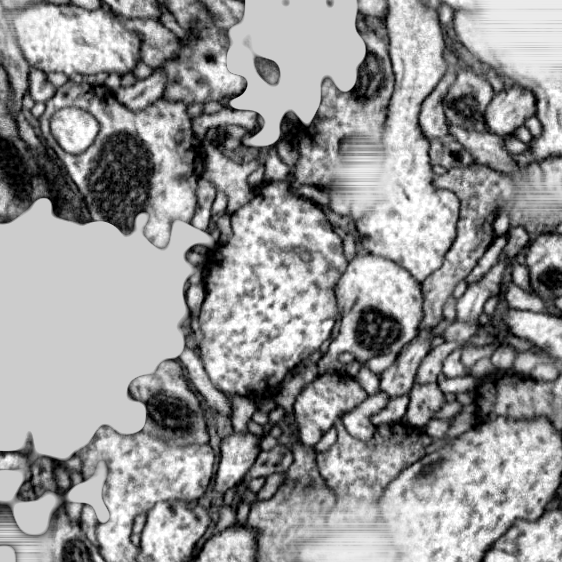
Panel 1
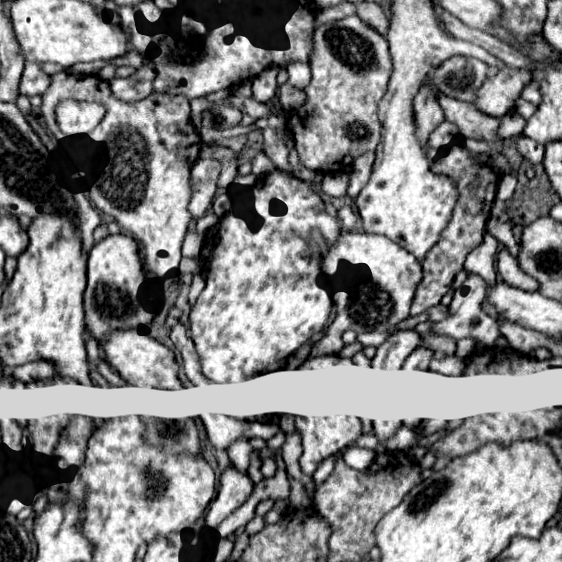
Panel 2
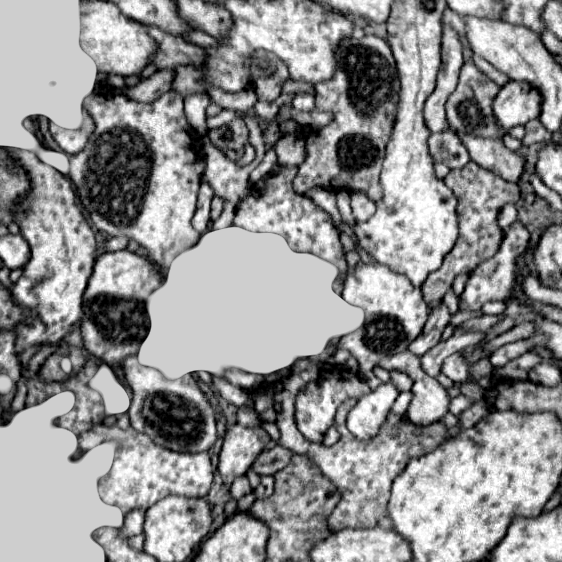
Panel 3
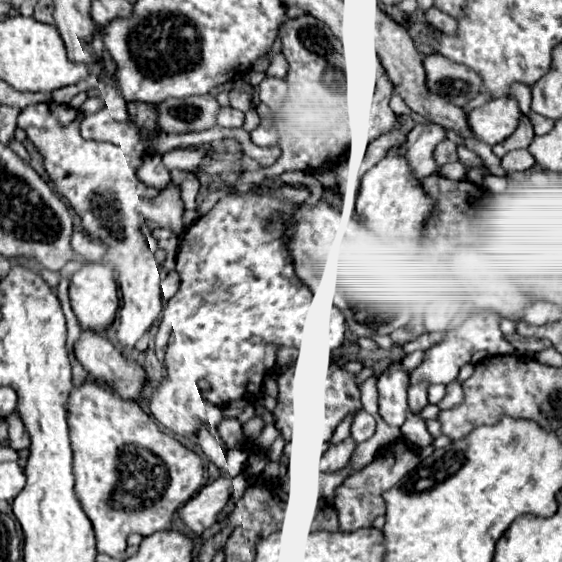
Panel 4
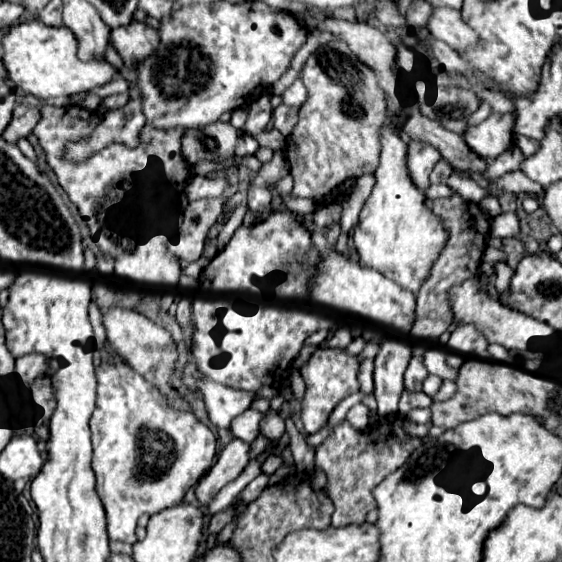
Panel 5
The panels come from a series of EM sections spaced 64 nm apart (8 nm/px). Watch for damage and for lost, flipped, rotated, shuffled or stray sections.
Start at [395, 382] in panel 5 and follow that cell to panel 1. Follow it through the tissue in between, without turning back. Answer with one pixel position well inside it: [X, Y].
[400, 379]

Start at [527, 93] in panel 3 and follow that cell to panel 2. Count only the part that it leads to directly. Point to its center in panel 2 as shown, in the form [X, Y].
[498, 95]

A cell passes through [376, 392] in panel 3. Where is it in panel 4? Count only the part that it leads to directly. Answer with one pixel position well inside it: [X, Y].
[363, 428]

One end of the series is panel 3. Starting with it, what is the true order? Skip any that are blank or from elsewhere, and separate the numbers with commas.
3, 1, 2, 5, 4

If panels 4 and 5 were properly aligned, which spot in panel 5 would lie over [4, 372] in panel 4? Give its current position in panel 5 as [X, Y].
[27, 340]

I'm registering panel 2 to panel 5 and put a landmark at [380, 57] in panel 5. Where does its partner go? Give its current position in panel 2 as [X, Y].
[381, 29]

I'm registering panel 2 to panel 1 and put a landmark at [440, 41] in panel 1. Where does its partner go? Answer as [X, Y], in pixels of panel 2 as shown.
[439, 19]

